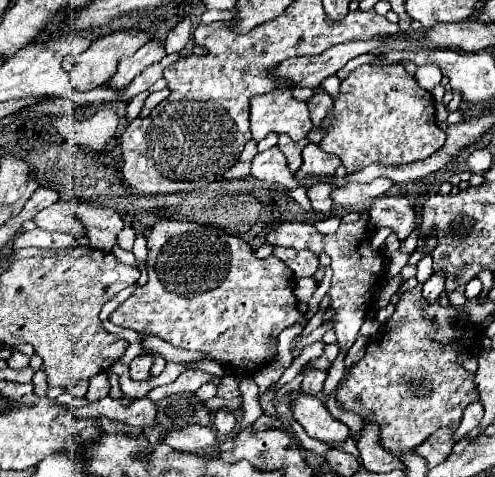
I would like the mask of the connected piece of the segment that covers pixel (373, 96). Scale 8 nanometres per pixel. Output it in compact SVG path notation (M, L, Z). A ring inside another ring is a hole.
M363 64L355 68L341 82L341 96L335 100L333 114L331 126L319 146L329 154L337 154L347 174L373 162L381 166L401 166L427 160L447 138L437 126L431 94L423 90L401 64L389 64L385 68Z

